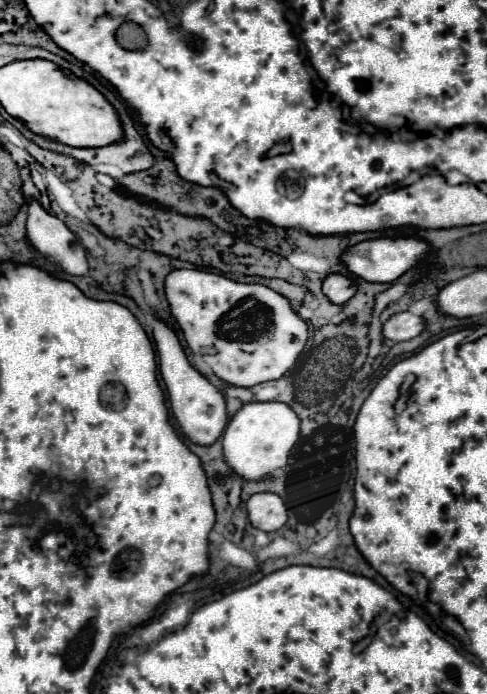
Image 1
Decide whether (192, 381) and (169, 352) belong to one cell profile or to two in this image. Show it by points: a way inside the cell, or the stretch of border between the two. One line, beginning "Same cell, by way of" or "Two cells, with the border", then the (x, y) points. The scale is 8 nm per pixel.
Same cell, by way of (178, 371)

